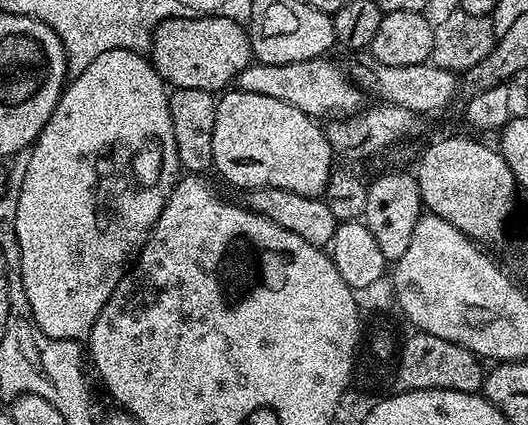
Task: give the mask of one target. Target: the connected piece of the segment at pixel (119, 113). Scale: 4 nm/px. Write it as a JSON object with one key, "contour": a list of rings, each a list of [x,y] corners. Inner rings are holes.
{"contour":[[[111,49],[102,51],[90,67],[75,74],[65,84],[64,92],[60,94],[58,103],[46,123],[46,127],[36,138],[29,152],[29,167],[22,181],[17,199],[17,245],[20,248],[20,273],[25,287],[26,299],[29,301],[32,318],[50,340],[77,340],[83,338],[91,330],[98,319],[102,307],[106,307],[106,299],[118,287],[130,262],[139,253],[150,231],[162,215],[162,207],[166,207],[166,199],[172,193],[178,178],[181,176],[180,160],[174,143],[174,127],[170,123],[168,98],[170,89],[166,82],[158,76],[155,67],[147,56],[134,49]]]}

